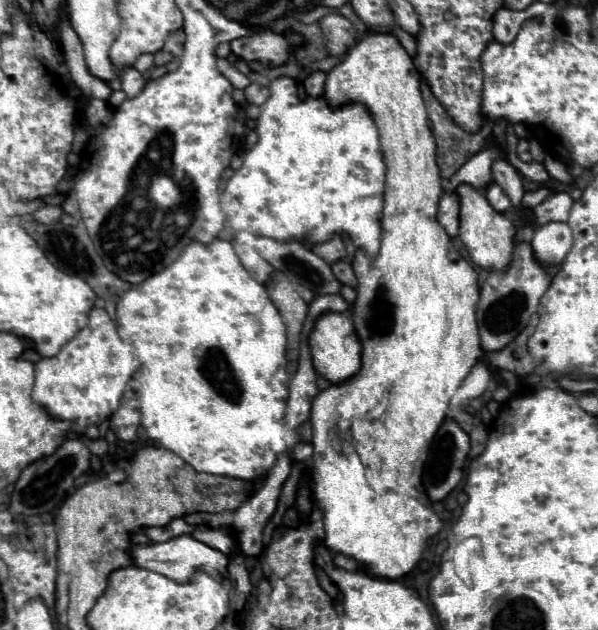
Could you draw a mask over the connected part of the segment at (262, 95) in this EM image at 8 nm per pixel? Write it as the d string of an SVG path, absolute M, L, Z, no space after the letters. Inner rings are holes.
M258 83L248 85L248 87L244 89L244 93L246 93L246 101L252 103L252 105L262 105L262 103L268 99L268 95L270 95L268 87L262 87L262 85L258 85Z

